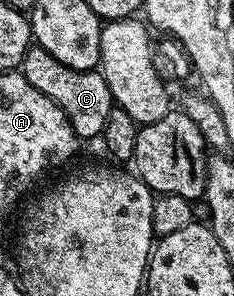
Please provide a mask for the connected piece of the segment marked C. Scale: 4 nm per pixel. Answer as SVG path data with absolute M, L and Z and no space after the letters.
M33 45L28 48L18 71L26 77L26 81L30 81L30 85L34 85L34 89L38 89L38 93L46 93L46 97L50 97L50 101L54 101L54 105L62 109L74 129L77 140L92 139L95 135L96 138L103 136L106 117L110 117L110 109L114 104L110 85L106 85L99 70L70 69L70 65L62 65L58 57L50 57L46 49Z

